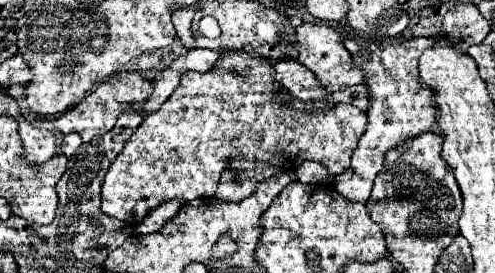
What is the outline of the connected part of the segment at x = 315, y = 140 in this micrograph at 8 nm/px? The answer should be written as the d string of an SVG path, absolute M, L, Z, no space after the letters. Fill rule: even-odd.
M243 50L223 52L219 68L205 74L185 72L175 92L157 112L143 118L131 140L125 144L123 154L119 154L111 164L103 182L103 214L137 224L167 200L189 202L195 198L211 198L217 192L221 174L229 170L229 162L233 158L245 158L249 162L261 160L263 164L285 170L297 170L305 160L313 160L323 164L333 176L343 174L349 168L351 154L357 148L361 134L365 132L367 114L351 104L337 104L323 114L297 112L275 100L277 88L279 82L273 78L271 62L267 58L251 58Z

